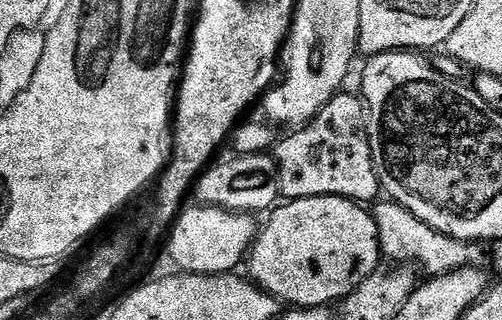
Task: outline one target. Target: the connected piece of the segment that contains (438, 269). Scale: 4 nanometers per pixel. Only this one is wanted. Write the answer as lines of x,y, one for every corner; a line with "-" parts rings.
387,202
377,203
374,208
376,225
378,226
378,238
380,250
389,261
400,266
415,266
425,277
445,276
447,272
456,272
459,268
470,268
483,265
484,252
479,243
450,238
422,222
410,210
406,210
401,204

